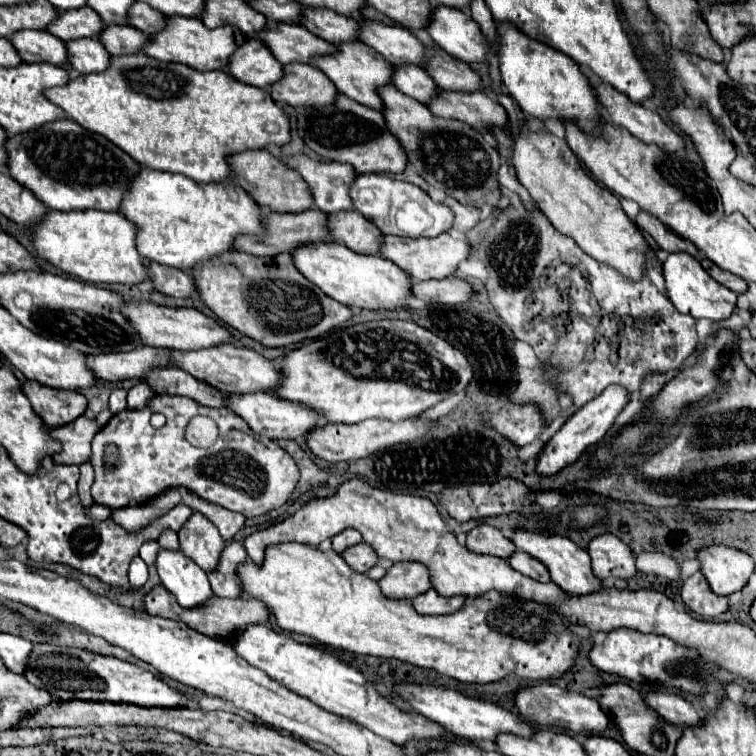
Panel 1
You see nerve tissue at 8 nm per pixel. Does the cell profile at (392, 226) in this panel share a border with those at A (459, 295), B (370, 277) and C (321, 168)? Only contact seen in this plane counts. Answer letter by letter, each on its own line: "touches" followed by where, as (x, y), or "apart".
A: apart
B: apart
C: touches (349, 192)

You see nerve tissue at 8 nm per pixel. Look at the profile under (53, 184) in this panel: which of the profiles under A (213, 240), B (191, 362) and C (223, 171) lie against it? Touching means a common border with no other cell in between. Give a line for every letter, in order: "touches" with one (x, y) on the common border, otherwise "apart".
A: touches (128, 187)
B: apart
C: touches (105, 137)

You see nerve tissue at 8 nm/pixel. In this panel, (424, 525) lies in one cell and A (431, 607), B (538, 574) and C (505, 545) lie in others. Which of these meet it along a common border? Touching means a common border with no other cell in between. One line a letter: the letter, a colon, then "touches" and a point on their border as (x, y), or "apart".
A: touches (447, 596)
B: touches (526, 575)
C: touches (485, 554)

